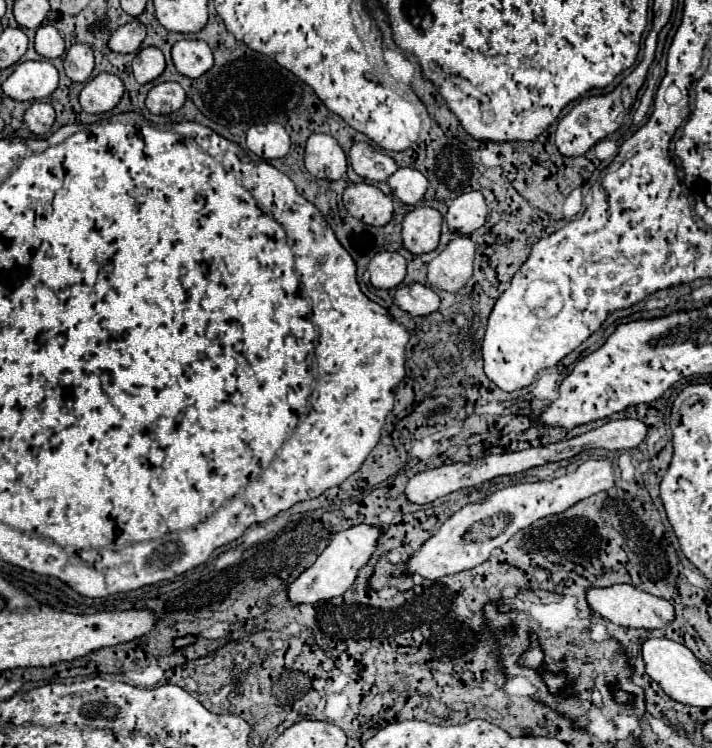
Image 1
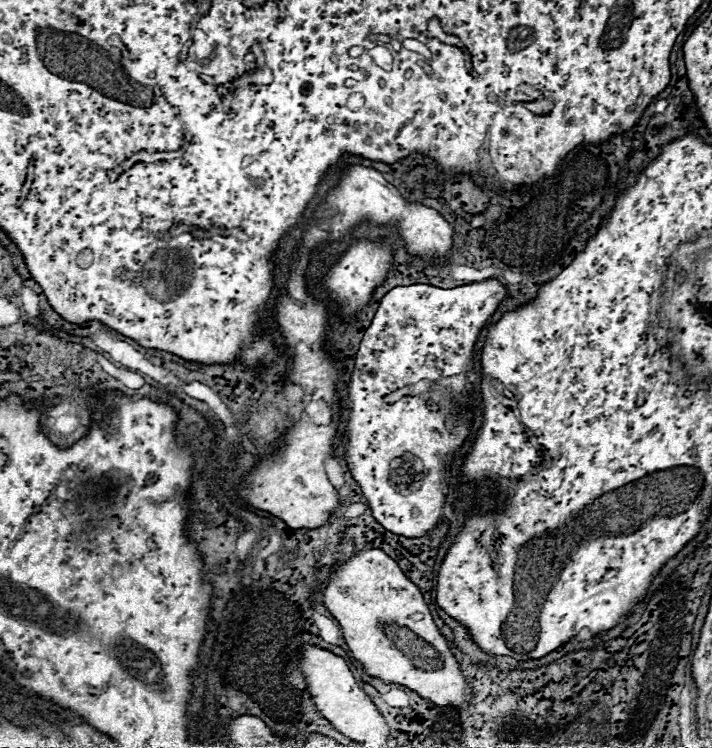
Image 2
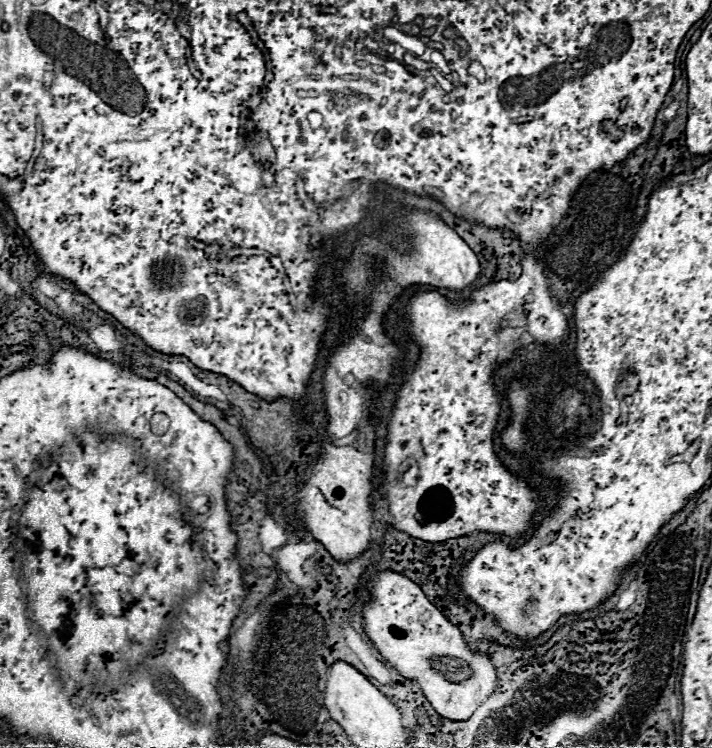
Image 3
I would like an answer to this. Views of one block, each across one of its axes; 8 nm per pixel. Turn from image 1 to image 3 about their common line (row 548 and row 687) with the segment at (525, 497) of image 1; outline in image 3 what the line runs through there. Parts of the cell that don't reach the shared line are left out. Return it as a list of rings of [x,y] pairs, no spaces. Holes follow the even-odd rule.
[[[380,570],[370,576],[370,588],[370,598],[362,604],[362,628],[374,648],[400,676],[420,684],[424,696],[440,716],[456,722],[468,720],[494,692],[496,670],[490,658],[470,652],[460,630],[430,604],[422,588],[410,578],[394,570]]]

